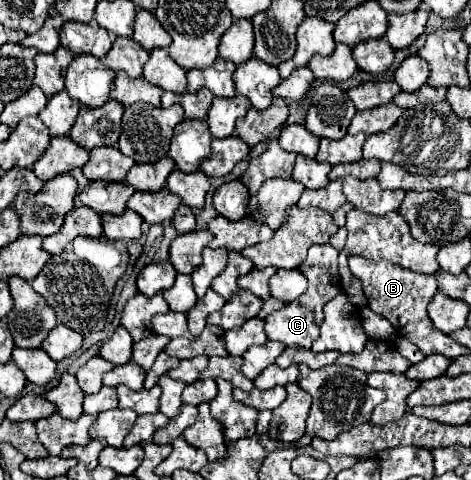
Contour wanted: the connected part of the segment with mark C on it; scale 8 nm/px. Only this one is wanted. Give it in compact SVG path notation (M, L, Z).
M314 244L308 250L308 256L304 264L298 268L300 272L306 272L308 278L308 290L294 302L286 304L284 308L272 312L270 316L264 318L264 332L268 340L278 340L286 346L300 346L300 348L310 348L312 342L318 338L318 326L324 318L324 304L334 300L334 296L340 292L340 274L338 274L338 250L334 250L330 244Z

